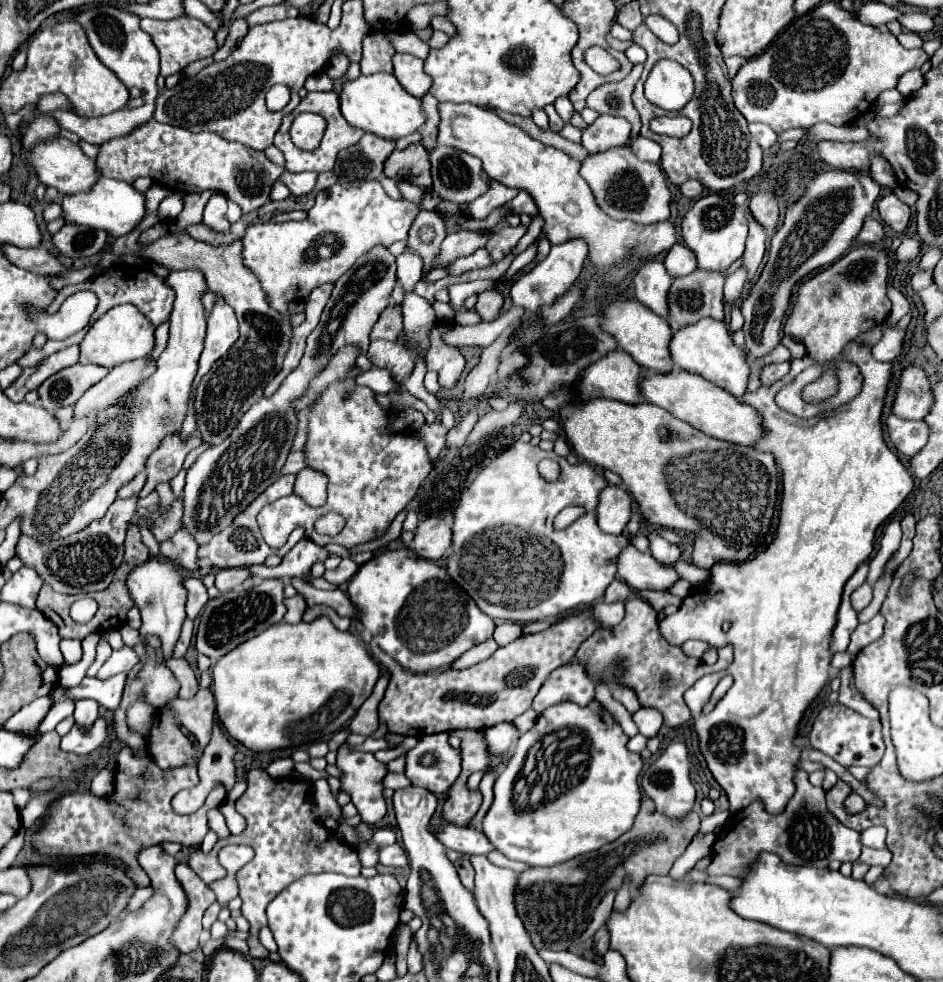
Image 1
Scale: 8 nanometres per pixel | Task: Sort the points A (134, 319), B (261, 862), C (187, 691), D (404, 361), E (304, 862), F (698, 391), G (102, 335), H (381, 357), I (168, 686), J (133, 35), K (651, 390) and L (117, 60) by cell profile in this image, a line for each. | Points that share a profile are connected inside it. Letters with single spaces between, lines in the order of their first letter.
A G
B E
C
D H
F K
I
J L

